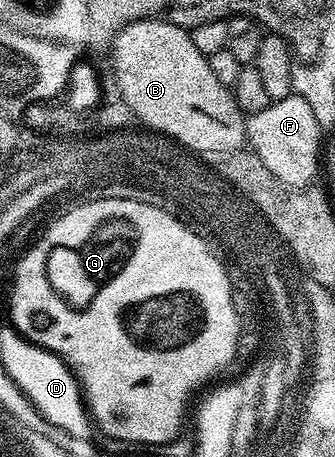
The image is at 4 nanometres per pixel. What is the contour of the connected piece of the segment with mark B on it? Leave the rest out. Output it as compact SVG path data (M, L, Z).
M164 18L135 20L127 24L121 32L115 33L110 45L112 56L116 59L116 84L127 108L139 112L141 125L171 138L178 144L195 146L202 151L238 151L246 144L246 116L236 105L236 98L227 84L218 82L214 70L210 70L208 57L194 46L189 29L179 28Z

